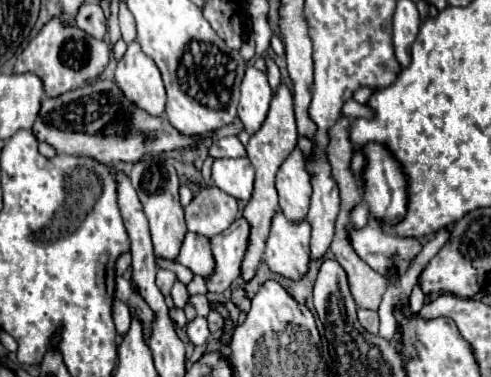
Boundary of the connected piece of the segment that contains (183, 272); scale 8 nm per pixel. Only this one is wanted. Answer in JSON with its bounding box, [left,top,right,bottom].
[156,259,192,283]

